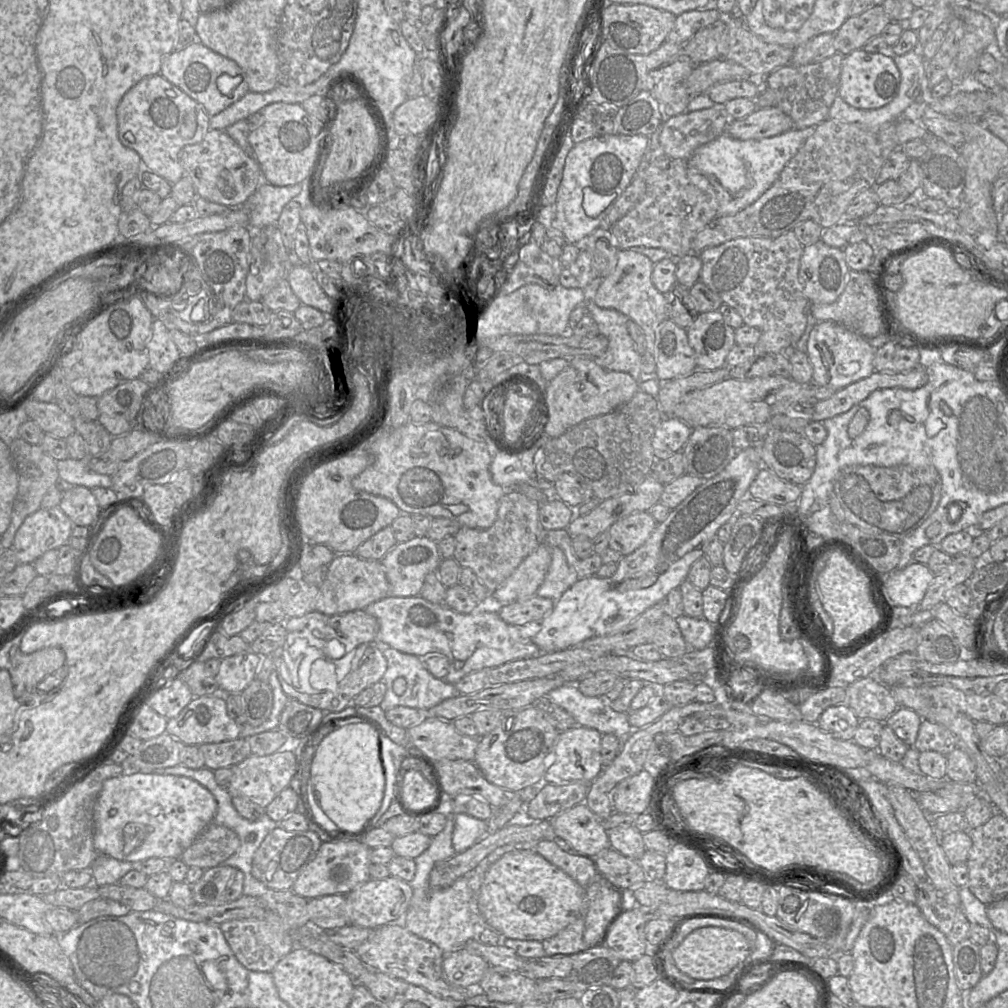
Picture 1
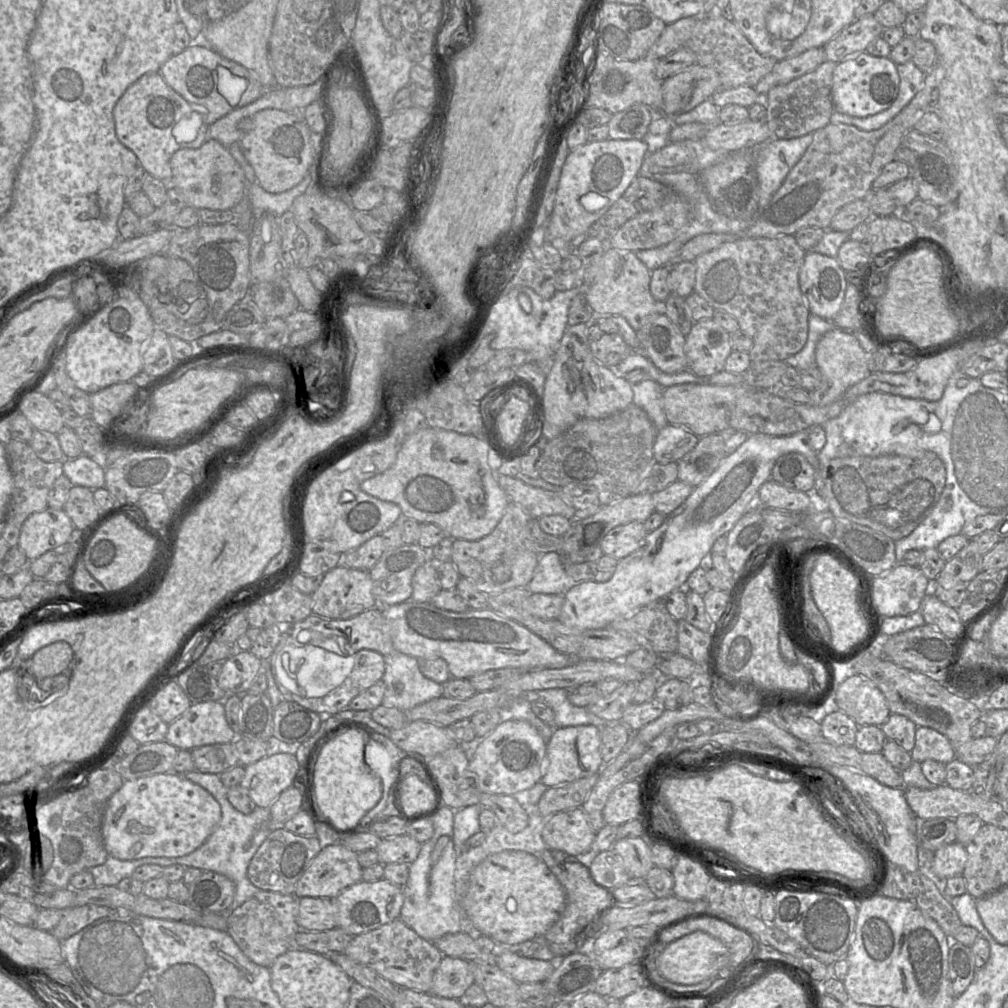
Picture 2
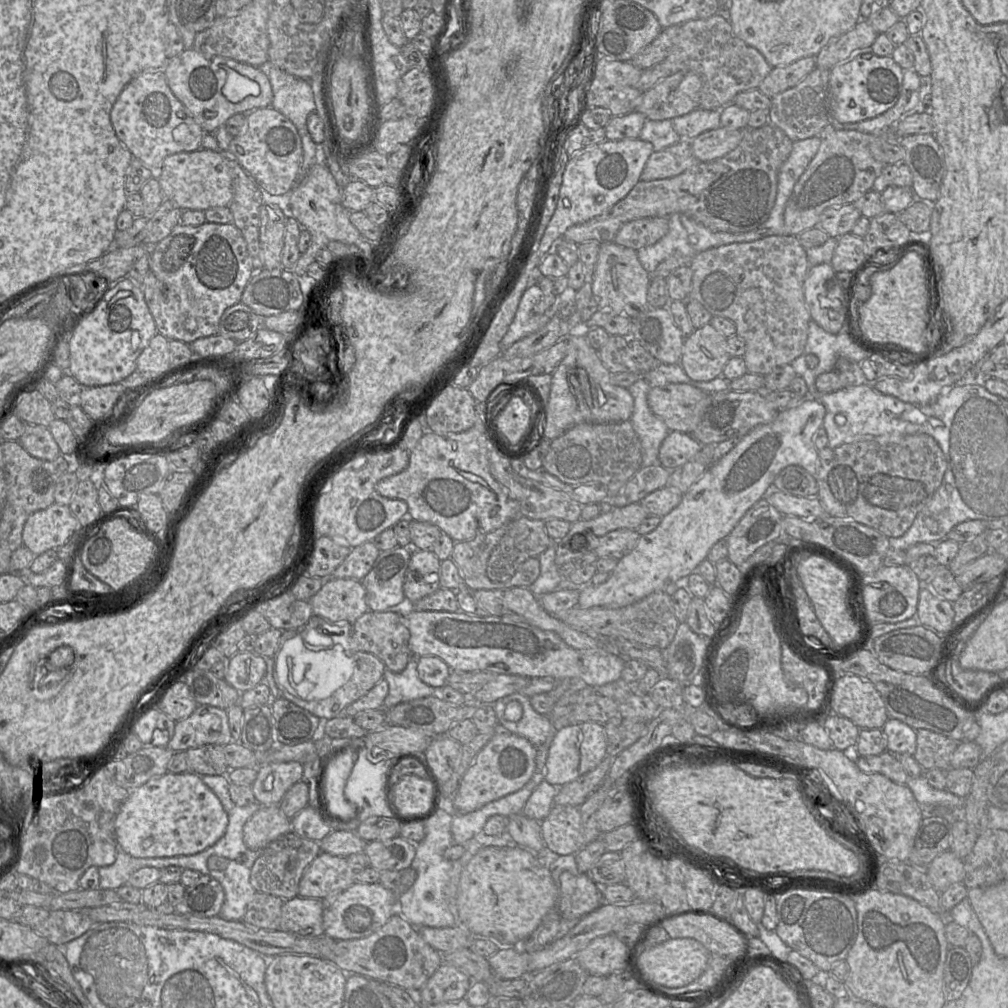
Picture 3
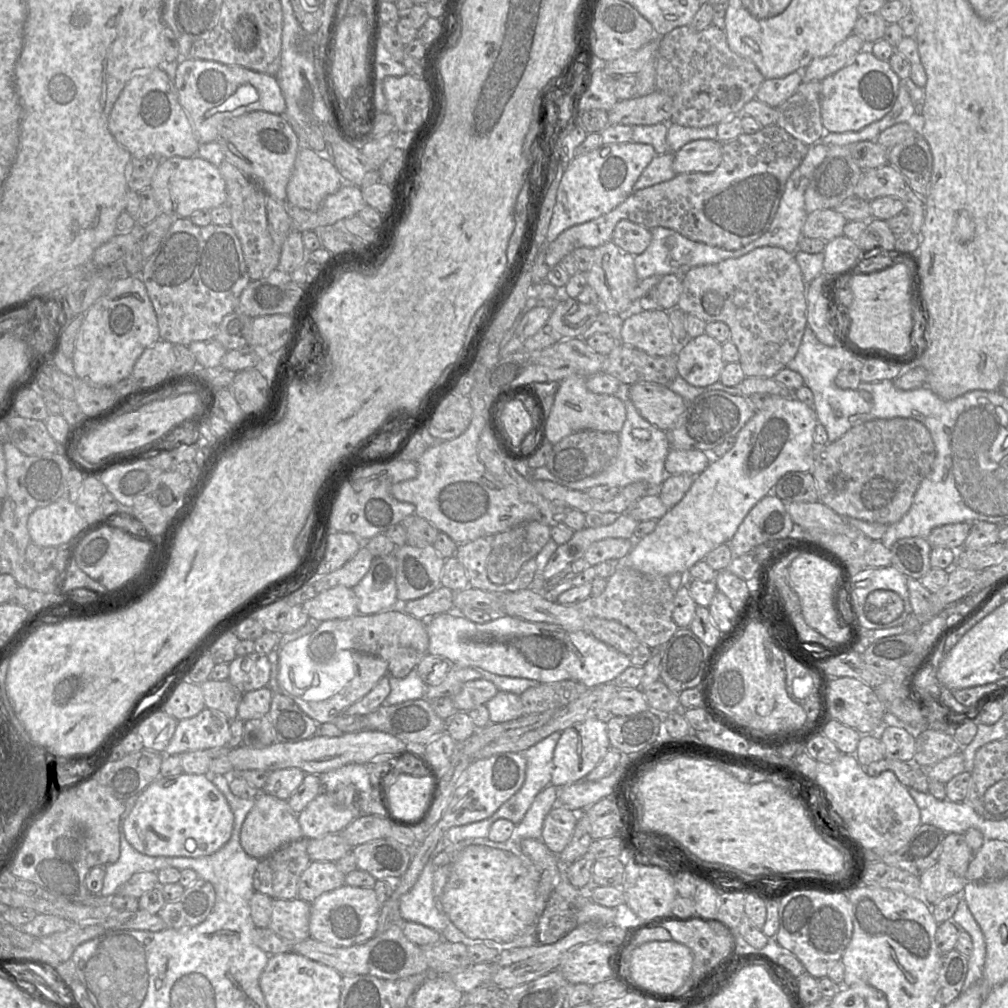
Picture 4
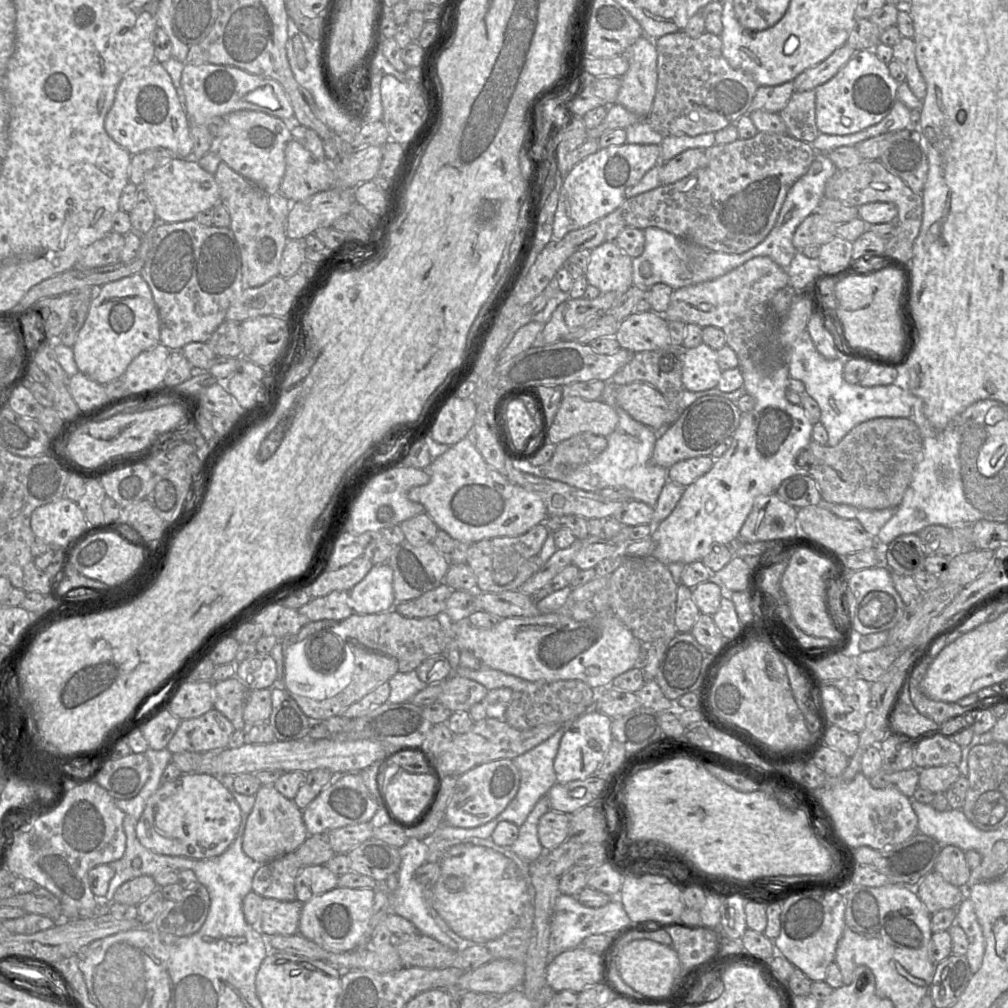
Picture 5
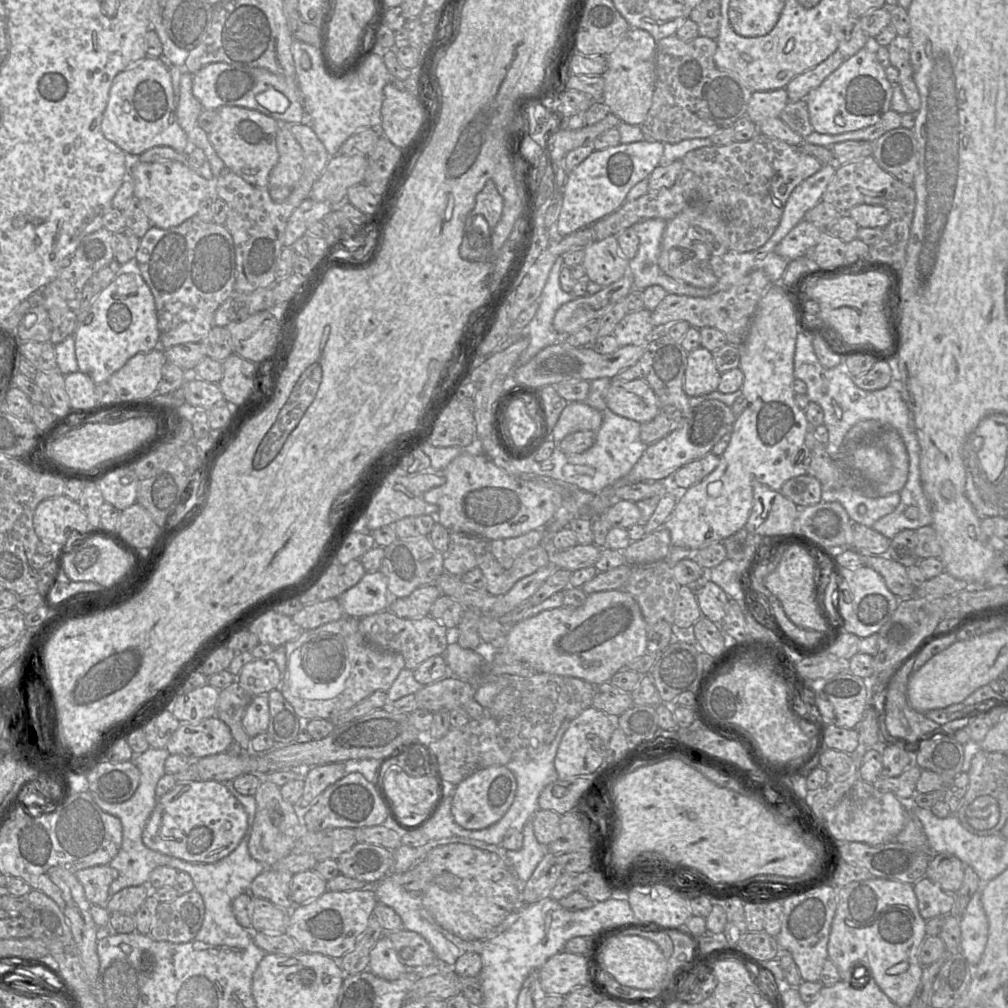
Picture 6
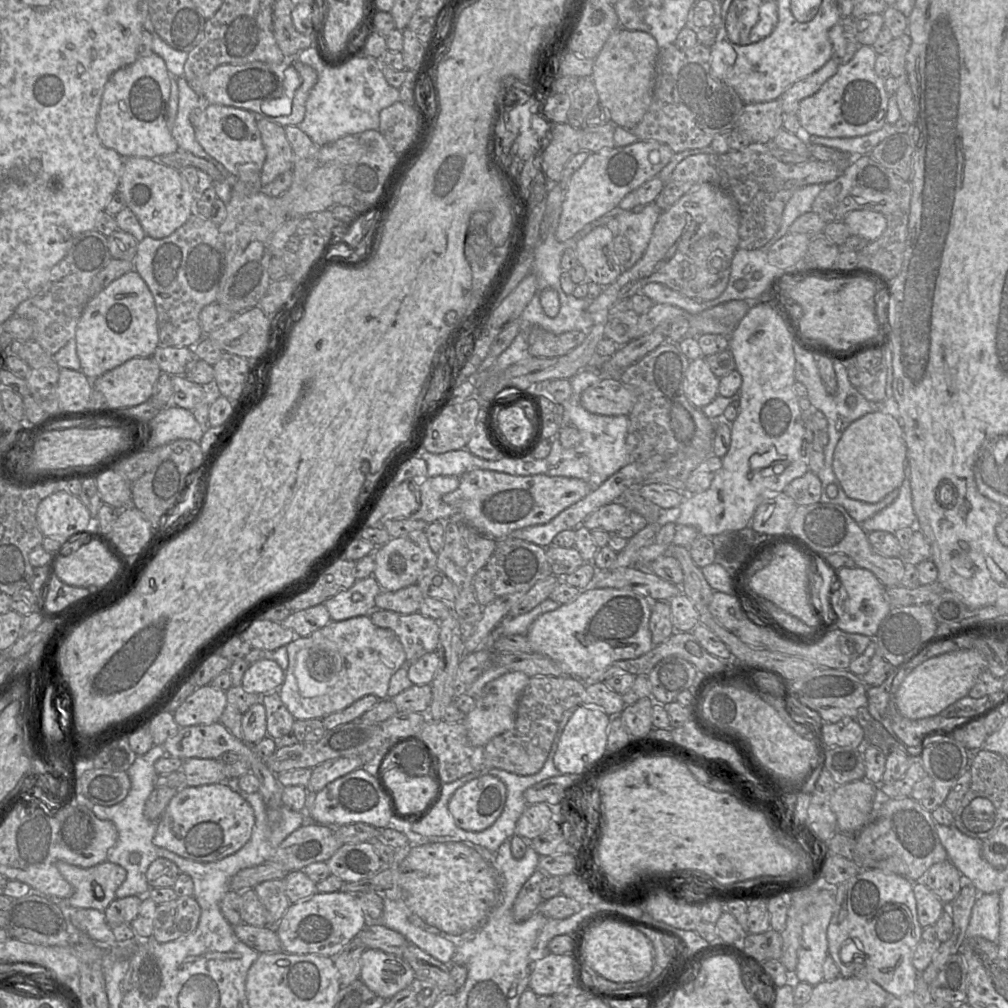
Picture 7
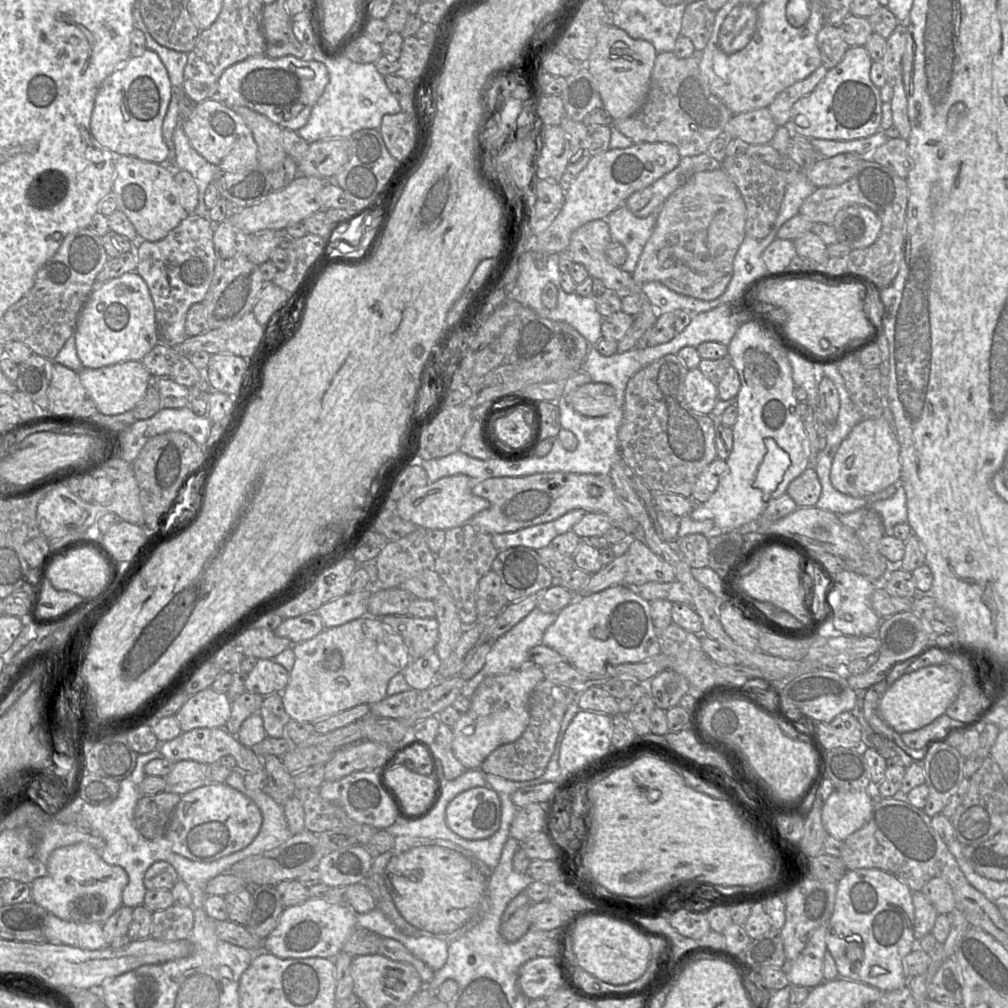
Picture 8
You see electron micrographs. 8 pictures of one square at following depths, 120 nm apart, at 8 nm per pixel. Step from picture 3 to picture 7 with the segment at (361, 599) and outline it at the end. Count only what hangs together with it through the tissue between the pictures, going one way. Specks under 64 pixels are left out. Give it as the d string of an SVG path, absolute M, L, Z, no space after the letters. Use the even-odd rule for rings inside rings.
M318 604L304 610L292 612L280 624L295 633L296 637L304 637L331 622L330 614L324 604Z

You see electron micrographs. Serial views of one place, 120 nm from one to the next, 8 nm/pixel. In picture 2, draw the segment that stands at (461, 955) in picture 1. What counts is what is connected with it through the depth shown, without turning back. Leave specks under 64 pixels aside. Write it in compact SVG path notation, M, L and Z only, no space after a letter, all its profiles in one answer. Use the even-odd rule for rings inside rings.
M443 956L434 974L431 993L443 998L460 999L473 983L470 962L458 957Z

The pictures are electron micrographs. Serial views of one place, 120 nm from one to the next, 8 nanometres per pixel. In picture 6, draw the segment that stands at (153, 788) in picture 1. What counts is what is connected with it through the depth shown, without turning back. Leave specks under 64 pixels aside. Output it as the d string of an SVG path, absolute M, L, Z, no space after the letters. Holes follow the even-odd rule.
M178 782L157 800L142 832L142 841L154 851L191 863L215 863L228 856L245 835L248 815L244 806L221 782Z

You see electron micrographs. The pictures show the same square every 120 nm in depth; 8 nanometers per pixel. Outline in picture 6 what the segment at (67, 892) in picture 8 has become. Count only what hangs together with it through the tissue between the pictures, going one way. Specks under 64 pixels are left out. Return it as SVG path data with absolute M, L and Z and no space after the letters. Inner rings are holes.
M99 865L81 869L76 877L82 884L91 905L105 906L109 899L109 887L118 877L118 871L110 865Z

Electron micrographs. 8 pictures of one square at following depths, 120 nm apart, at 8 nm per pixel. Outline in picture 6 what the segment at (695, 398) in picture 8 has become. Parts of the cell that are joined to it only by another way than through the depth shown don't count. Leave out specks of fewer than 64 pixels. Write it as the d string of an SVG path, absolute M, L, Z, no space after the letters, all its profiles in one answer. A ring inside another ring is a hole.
M700 346L689 352L684 372L683 389L688 397L701 396L718 390L721 373L712 352Z

